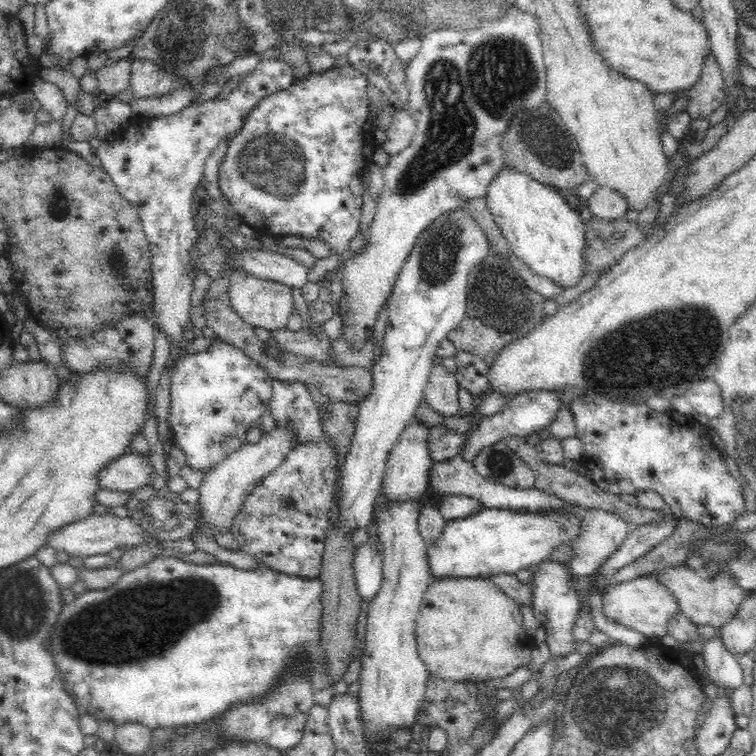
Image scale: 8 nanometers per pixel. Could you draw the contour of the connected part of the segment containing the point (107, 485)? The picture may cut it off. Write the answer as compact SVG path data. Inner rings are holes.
M124 452L114 457L103 466L96 475L99 490L112 490L112 492L128 492L144 486L149 481L150 470L137 453Z

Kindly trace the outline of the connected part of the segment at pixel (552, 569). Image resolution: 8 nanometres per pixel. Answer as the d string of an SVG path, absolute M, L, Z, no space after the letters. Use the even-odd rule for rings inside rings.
M545 560L534 572L531 578L531 606L535 616L545 622L545 640L553 657L566 656L573 647L572 627L577 619L580 595L574 587L574 576L569 567L553 560Z

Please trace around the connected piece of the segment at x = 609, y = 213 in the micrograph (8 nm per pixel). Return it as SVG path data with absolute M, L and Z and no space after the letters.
M596 188L586 200L585 208L596 220L618 220L627 212L625 198L608 188Z

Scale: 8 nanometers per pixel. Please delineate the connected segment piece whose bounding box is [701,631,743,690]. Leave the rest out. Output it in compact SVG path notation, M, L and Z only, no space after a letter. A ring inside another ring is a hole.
M720 631L714 632L711 638L703 639L701 654L708 677L714 682L724 684L732 690L742 686L742 670L736 661L736 655L726 649Z

